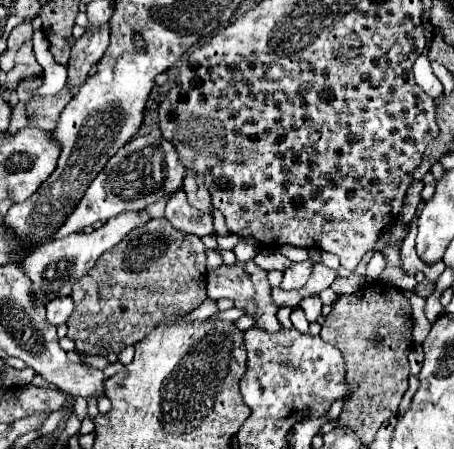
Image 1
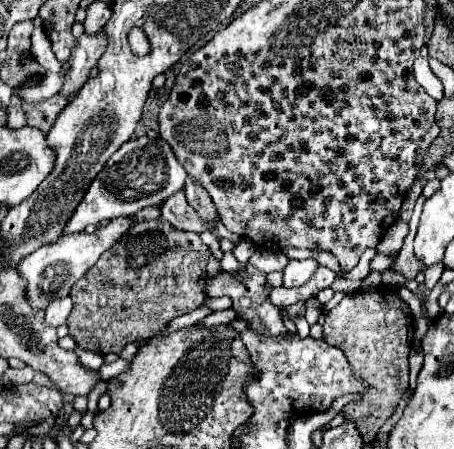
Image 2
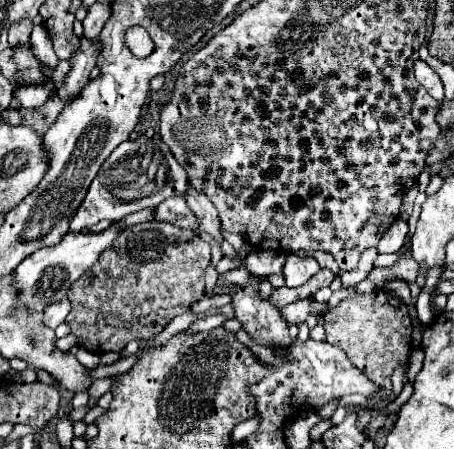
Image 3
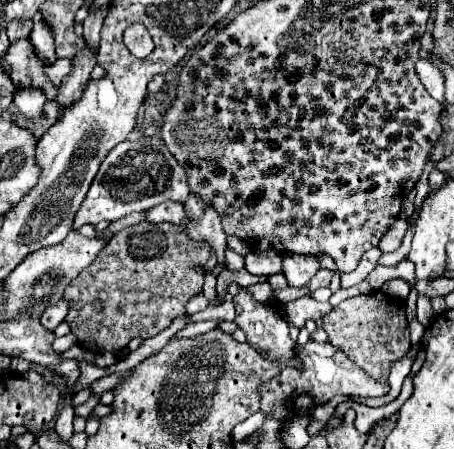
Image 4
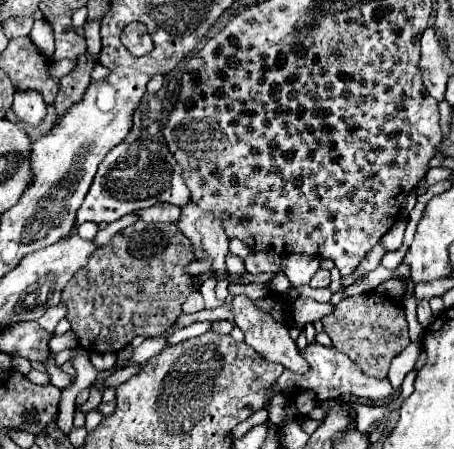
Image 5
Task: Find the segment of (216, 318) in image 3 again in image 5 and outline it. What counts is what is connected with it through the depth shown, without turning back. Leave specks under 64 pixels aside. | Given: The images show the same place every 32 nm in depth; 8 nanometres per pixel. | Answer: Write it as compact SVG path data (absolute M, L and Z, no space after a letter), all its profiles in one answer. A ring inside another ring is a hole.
M196 322L196 324L190 324L190 326L184 326L180 330L176 330L176 334L172 334L168 338L168 344L178 344L182 340L188 340L188 338L194 338L194 336L200 336L204 332L208 332L212 328L212 322Z

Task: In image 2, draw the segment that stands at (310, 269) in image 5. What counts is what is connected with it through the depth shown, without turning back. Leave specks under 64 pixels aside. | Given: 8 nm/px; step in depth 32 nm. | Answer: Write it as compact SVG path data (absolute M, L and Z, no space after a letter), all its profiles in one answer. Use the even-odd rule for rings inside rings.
M314 258L308 260L290 260L290 264L284 270L284 288L294 288L294 286L302 286L310 276L312 270L316 270L318 262Z

